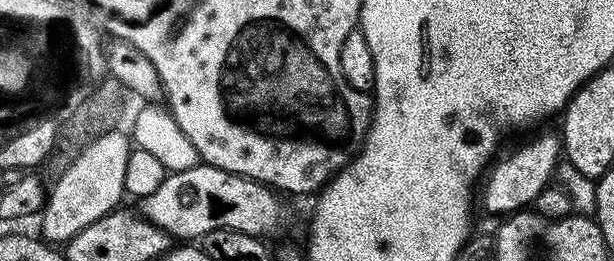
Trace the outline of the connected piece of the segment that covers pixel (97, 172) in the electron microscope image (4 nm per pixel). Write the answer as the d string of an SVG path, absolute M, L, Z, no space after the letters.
M113 129L98 137L98 141L88 143L55 180L56 184L53 187L51 184L42 212L42 235L49 244L67 243L82 229L86 229L86 225L94 225L94 221L121 206L120 198L126 195L124 182L130 150L129 136L125 132L124 135L120 129Z

